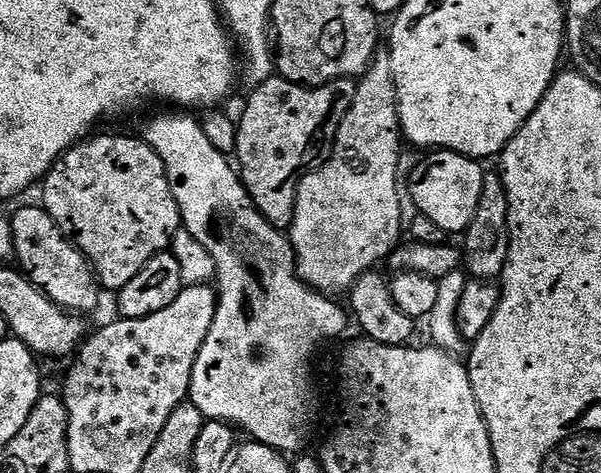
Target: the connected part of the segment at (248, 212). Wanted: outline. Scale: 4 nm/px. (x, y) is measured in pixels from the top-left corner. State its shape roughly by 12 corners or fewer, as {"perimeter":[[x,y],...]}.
{"perimeter":[[190,113],[140,131],[218,308],[189,402],[291,453],[348,311]]}

